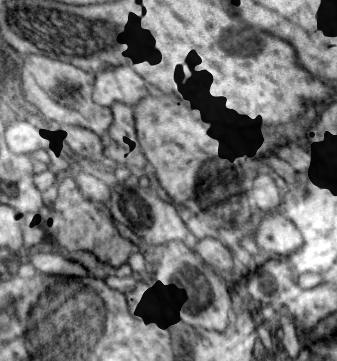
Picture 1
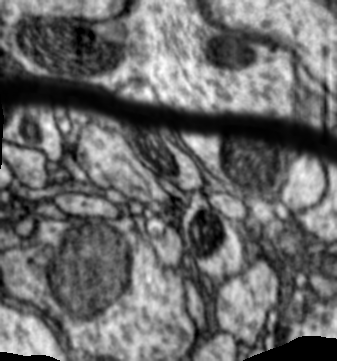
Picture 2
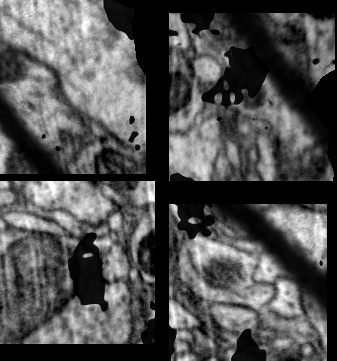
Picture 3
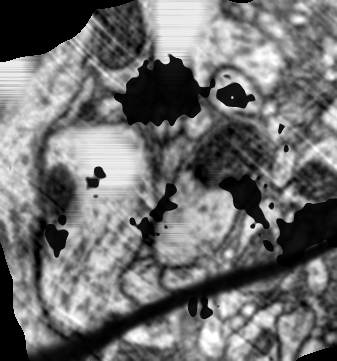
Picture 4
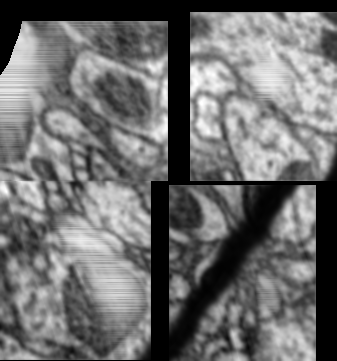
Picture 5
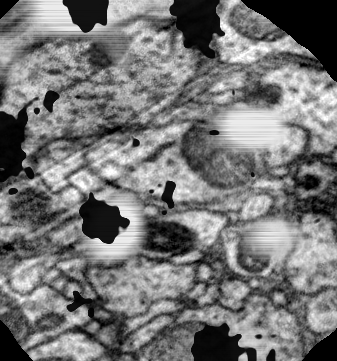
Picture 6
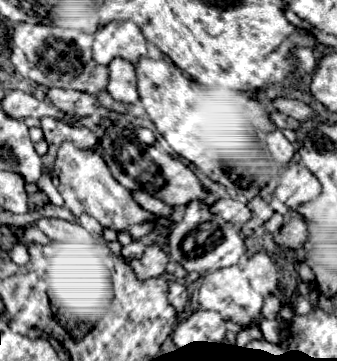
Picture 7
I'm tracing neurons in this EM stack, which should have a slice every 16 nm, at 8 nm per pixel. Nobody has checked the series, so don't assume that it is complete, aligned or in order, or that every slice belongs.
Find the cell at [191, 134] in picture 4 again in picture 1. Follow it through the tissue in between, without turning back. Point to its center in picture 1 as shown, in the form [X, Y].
[266, 190]

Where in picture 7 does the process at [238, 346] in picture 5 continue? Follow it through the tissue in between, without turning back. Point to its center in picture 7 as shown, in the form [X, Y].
[272, 330]

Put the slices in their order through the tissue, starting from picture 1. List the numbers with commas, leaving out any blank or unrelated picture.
1, 3, 6, 5, 7, 2, 4

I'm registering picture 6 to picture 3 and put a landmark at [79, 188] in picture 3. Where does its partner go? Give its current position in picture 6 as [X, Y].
[151, 276]

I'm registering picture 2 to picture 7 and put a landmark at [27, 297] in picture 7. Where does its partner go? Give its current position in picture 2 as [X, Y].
[23, 270]

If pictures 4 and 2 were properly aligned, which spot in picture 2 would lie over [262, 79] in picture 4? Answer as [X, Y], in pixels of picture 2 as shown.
[310, 218]

